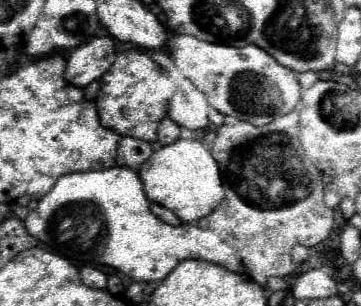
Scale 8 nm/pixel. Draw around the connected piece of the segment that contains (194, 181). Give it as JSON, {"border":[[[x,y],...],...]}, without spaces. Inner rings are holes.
{"border":[[[177,139],[171,145],[159,147],[143,165],[139,165],[137,173],[143,181],[147,197],[175,211],[183,223],[193,223],[207,217],[223,199],[219,165],[211,151],[205,149],[197,139]]]}

